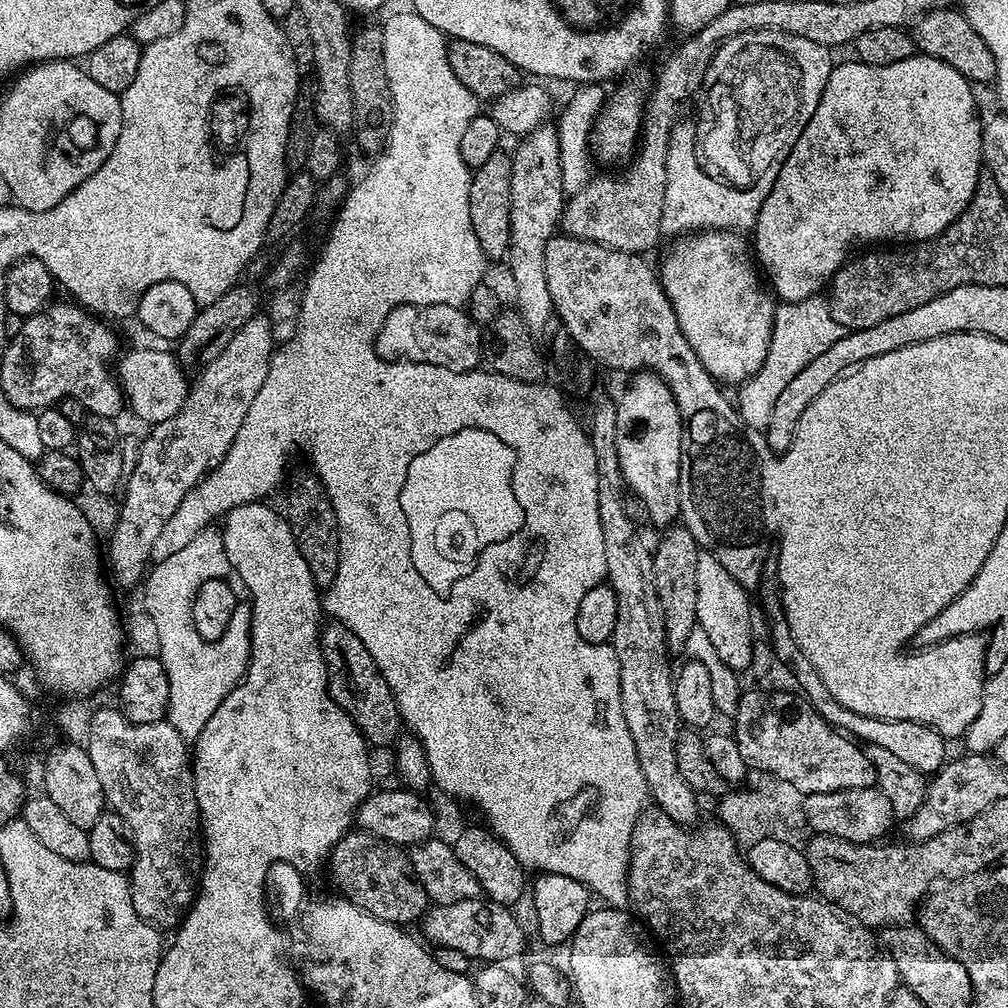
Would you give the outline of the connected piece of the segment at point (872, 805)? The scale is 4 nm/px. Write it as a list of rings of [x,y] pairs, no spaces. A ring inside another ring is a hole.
[[[877,787],[874,788],[851,788],[850,790],[834,790],[833,792],[823,792],[822,794],[807,794],[803,797],[803,812],[804,812],[804,821],[803,823],[811,830],[813,833],[822,835],[822,836],[836,836],[840,840],[849,840],[855,844],[875,844],[877,842],[883,841],[884,836],[888,832],[888,827],[894,823],[894,817],[892,815],[892,807],[890,806],[890,798],[886,798],[886,794],[882,794],[880,789]]]

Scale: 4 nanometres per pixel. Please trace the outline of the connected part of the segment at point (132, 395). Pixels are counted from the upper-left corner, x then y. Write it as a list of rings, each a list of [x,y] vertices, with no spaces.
[[[132,348],[128,353],[119,357],[114,368],[114,375],[119,383],[120,391],[124,393],[127,407],[132,407],[132,412],[140,420],[145,420],[148,426],[166,422],[166,418],[174,418],[182,410],[188,397],[190,380],[184,377],[185,365],[181,364],[175,355],[163,352],[160,348]]]

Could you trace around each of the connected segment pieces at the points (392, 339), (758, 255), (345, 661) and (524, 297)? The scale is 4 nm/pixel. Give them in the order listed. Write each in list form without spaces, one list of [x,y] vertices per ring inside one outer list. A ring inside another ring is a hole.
[[[399,304],[382,322],[376,336],[376,353],[386,360],[406,360],[410,364],[433,364],[455,372],[475,372],[481,367],[484,341],[481,325],[472,321],[463,307],[456,304]]]
[[[915,54],[904,61],[893,65],[872,66],[861,62],[854,64],[837,63],[826,82],[826,90],[822,90],[822,98],[818,102],[818,110],[803,123],[798,142],[790,150],[782,170],[778,170],[776,180],[772,183],[770,194],[766,194],[766,202],[762,202],[762,210],[756,219],[754,235],[754,256],[762,269],[763,275],[772,279],[770,288],[784,302],[805,300],[807,296],[817,295],[820,287],[831,281],[833,274],[849,259],[853,250],[872,246],[875,240],[900,240],[896,242],[919,242],[931,236],[942,234],[966,210],[976,193],[976,186],[982,175],[982,115],[976,109],[976,96],[973,85],[954,66],[942,62],[938,58],[930,58],[923,54]]]
[[[332,623],[323,625],[320,638],[324,661],[328,667],[330,698],[334,698],[334,702],[338,702],[342,710],[346,710],[348,717],[356,723],[358,730],[373,749],[384,748],[387,744],[395,745],[402,732],[402,717],[386,678],[382,678],[362,638],[358,638],[358,634],[354,634],[354,630],[347,628],[345,624]]]
[[[545,122],[539,128],[535,128],[533,132],[529,132],[527,136],[519,141],[520,144],[516,148],[516,152],[511,153],[512,157],[512,173],[510,174],[510,230],[512,231],[512,247],[508,249],[506,257],[506,265],[512,271],[512,288],[516,291],[516,304],[514,304],[515,311],[520,313],[522,322],[526,322],[526,326],[534,334],[540,334],[540,331],[547,326],[551,320],[554,320],[554,309],[552,307],[552,299],[550,298],[550,286],[546,286],[546,246],[552,241],[552,237],[557,235],[558,229],[561,227],[561,216],[564,212],[566,201],[566,193],[564,191],[564,157],[562,155],[562,136],[555,127],[551,128],[551,123]]]

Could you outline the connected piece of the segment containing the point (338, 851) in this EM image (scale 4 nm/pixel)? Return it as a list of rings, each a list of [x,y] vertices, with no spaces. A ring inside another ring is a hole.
[[[350,830],[332,847],[332,855],[326,861],[326,868],[332,871],[332,880],[341,888],[343,899],[358,905],[374,918],[382,918],[382,922],[390,922],[401,926],[409,926],[421,919],[430,907],[430,901],[422,882],[418,882],[418,874],[414,874],[414,866],[410,862],[408,852],[401,845],[391,844],[374,834],[363,830]]]

